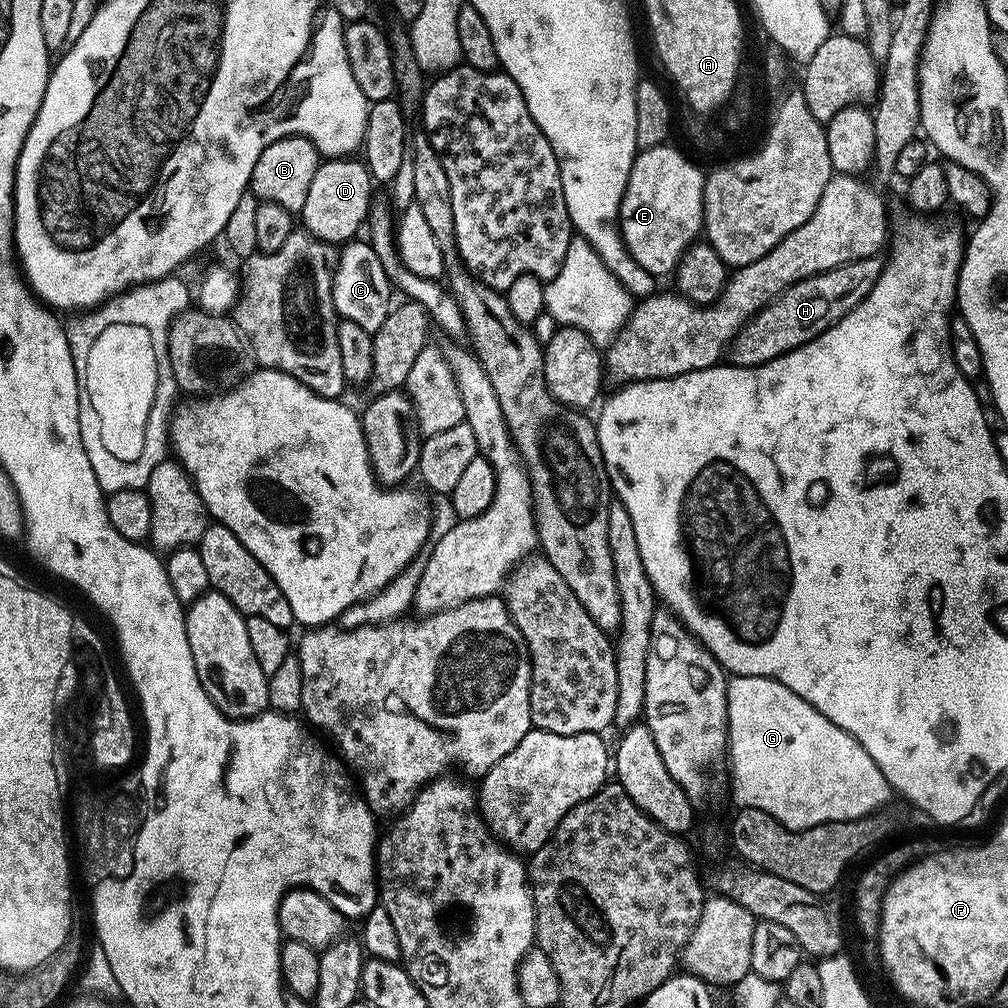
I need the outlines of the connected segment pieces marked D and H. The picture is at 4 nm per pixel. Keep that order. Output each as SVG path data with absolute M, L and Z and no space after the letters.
M328 158L318 166L306 193L306 206L298 213L303 231L333 246L343 246L361 235L372 211L374 181L360 158Z
M871 256L791 284L782 295L757 312L732 339L726 353L727 363L736 368L753 368L810 342L832 324L837 324L846 314L850 314L850 310L854 310L854 306L858 306L858 302L870 294L883 269L884 260L880 256Z

